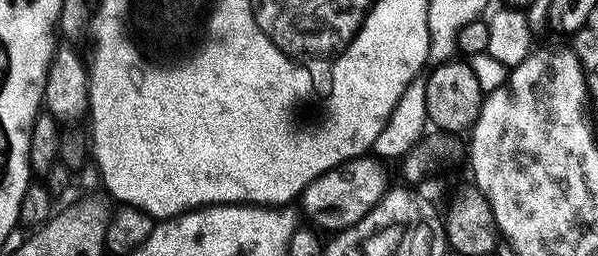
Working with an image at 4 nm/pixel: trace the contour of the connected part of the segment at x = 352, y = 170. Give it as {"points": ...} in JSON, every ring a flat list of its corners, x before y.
{"points":[[364,155,354,157,313,179,309,187,305,187,301,194,303,201,303,213,308,217,310,224,316,230,331,229,338,231,353,227,387,193,389,182,387,182,387,173,383,170,384,162,374,155]]}

